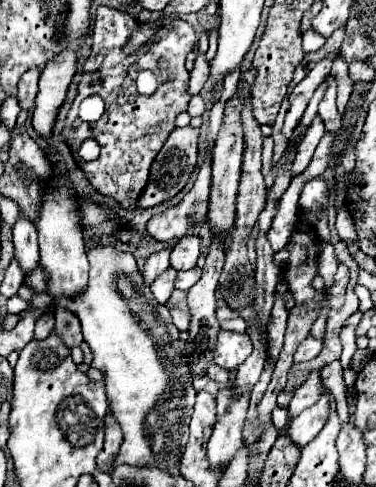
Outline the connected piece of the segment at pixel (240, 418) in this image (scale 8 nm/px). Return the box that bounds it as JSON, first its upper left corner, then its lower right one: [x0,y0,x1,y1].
[206,388,250,468]

